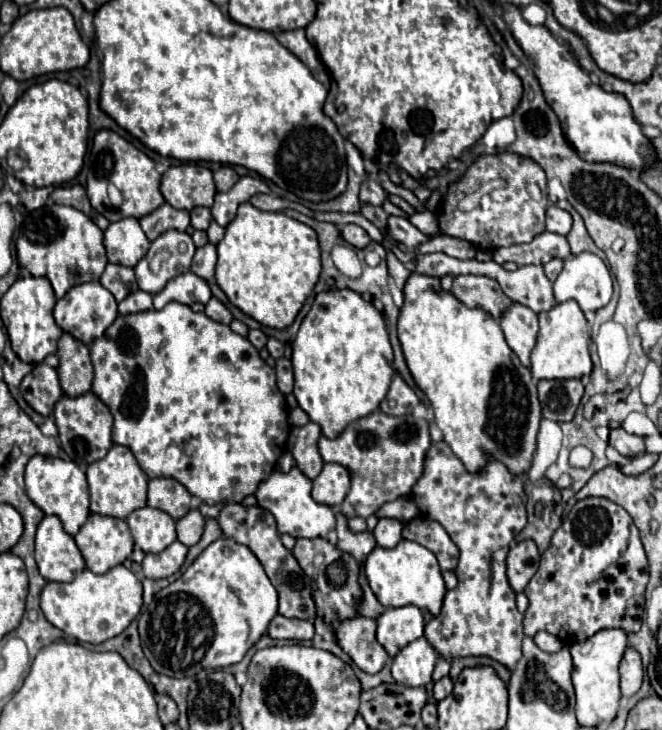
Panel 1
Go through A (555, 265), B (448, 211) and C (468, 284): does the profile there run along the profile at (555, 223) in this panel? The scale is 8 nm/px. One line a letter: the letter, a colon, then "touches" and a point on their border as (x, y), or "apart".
A: apart
B: touches (545, 217)
C: apart

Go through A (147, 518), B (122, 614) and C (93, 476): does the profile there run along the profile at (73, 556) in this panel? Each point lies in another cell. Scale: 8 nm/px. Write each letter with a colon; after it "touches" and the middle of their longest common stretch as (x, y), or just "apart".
A: apart
B: touches (69, 581)
C: apart

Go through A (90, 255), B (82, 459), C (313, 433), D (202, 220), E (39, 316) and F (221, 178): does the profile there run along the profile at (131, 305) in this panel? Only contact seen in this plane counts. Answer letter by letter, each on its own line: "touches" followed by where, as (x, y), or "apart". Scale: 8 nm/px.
A: apart
B: apart
C: apart
D: apart
E: apart
F: apart

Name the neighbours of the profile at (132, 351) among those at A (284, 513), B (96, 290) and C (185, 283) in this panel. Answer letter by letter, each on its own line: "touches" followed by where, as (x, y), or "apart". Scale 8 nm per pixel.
A: touches (263, 481)
B: touches (105, 331)
C: touches (173, 301)

